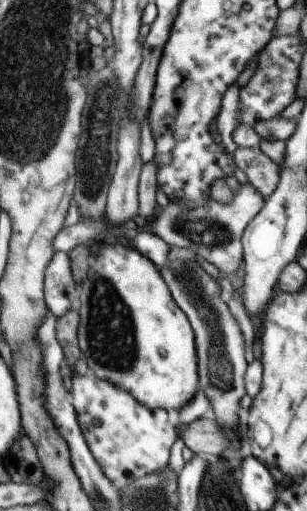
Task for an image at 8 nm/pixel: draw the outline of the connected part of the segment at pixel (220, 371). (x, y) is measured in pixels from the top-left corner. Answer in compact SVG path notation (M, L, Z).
M170 247L167 265L160 268L161 277L166 281L171 295L179 309L187 315L194 331L198 357L198 375L203 384L203 393L211 401L217 425L227 433L231 445L227 449L240 452L242 439L237 439L235 431L240 428L244 413L241 399L247 393L245 372L248 363L245 359L245 339L229 306L221 300L221 286L197 261L199 255L191 249Z

